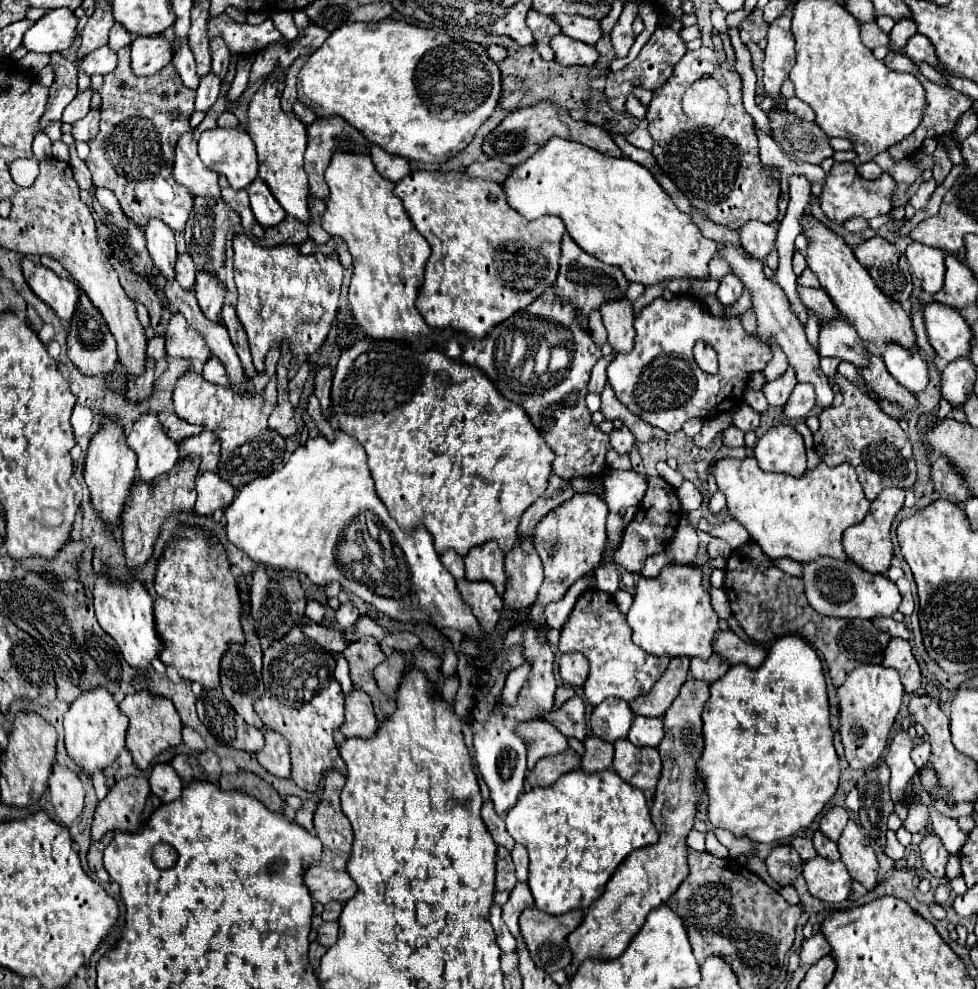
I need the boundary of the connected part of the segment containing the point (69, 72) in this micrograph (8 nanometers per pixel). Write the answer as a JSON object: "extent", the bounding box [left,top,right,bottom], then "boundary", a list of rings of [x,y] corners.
{"extent":[40,54,78,132],"boundary":[[[52,54],[50,64],[54,66],[54,82],[50,86],[50,94],[48,94],[48,106],[46,112],[40,120],[40,132],[52,122],[52,120],[60,120],[64,108],[74,100],[74,94],[78,92],[78,82],[76,82],[76,64],[68,62],[66,58],[62,58],[60,54]]]}

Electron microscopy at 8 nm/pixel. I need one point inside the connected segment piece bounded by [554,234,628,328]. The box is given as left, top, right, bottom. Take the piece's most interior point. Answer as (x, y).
(583, 280)

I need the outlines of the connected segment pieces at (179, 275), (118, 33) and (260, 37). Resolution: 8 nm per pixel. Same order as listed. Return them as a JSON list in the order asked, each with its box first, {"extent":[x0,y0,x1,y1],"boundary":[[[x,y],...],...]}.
[{"extent":[174,254,196,290],"boundary":[[[178,254],[178,260],[174,264],[174,272],[176,272],[176,280],[184,290],[192,290],[194,288],[194,278],[196,278],[196,266],[190,258],[190,254]]]},{"extent":[108,22,132,52],"boundary":[[[118,22],[112,26],[112,30],[110,30],[110,42],[108,42],[108,46],[114,50],[114,52],[118,52],[122,46],[126,46],[126,44],[130,44],[132,42],[132,36],[130,36],[130,32],[126,32]]]},{"extent":[208,14,282,54],"boundary":[[[220,14],[218,18],[210,18],[208,34],[210,38],[222,34],[232,54],[252,54],[262,46],[268,46],[270,42],[282,40],[282,34],[276,30],[270,18],[266,18],[258,26],[250,26],[250,24],[236,24],[226,14]]]}]

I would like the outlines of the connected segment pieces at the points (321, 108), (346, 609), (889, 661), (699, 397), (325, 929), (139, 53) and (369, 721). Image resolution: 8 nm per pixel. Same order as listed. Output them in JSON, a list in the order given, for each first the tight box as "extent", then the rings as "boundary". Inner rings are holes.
[{"extent":[298,18,502,164],"boundary":[[[386,18],[382,22],[368,22],[368,24],[358,22],[358,24],[340,26],[338,30],[334,30],[328,36],[328,40],[316,52],[312,52],[312,56],[308,58],[308,62],[302,66],[302,70],[298,74],[298,80],[300,80],[300,96],[298,98],[308,108],[312,108],[318,116],[342,116],[356,130],[360,130],[368,142],[384,148],[386,152],[404,156],[408,160],[420,160],[420,162],[430,162],[430,164],[434,164],[434,162],[446,162],[446,160],[454,158],[458,152],[462,152],[468,146],[468,142],[472,142],[476,130],[494,112],[494,108],[498,104],[498,98],[500,98],[500,90],[502,90],[502,86],[500,86],[500,70],[488,58],[488,52],[480,44],[466,42],[466,40],[454,40],[448,34],[434,32],[430,28],[412,26],[412,24],[406,24],[406,22],[400,22],[400,20],[392,20],[392,18]]]},{"extent":[336,602,360,630],"boundary":[[[352,602],[340,604],[340,608],[336,610],[336,620],[338,620],[338,624],[340,624],[344,630],[352,628],[358,618],[360,618],[360,612],[358,612],[358,608],[356,608]]]},{"extent":[882,638,920,692],"boundary":[[[892,638],[882,660],[884,668],[894,668],[900,674],[900,680],[904,684],[906,692],[916,692],[920,688],[920,668],[916,658],[912,656],[912,648],[906,640]]]},{"extent":[608,296,772,434],"boundary":[[[676,296],[672,302],[656,298],[634,319],[636,338],[632,352],[616,354],[608,366],[608,382],[616,398],[632,414],[668,434],[678,432],[690,418],[708,418],[716,414],[718,406],[720,412],[740,406],[746,378],[752,372],[764,370],[772,358],[770,346],[748,336],[736,316],[718,318],[706,312],[708,308],[704,302],[696,298]],[[698,340],[714,346],[720,360],[718,374],[706,374],[694,362],[692,346]]]},{"extent":[318,922,338,948],"boundary":[[[322,922],[318,928],[318,942],[326,948],[330,948],[338,938],[338,922]]]},{"extent":[132,36,174,76],"boundary":[[[138,36],[132,42],[132,70],[138,76],[152,76],[174,56],[172,42],[162,36]]]},{"extent":[340,690,376,736],"boundary":[[[352,690],[344,698],[344,724],[340,726],[340,732],[344,736],[372,736],[376,732],[376,716],[372,710],[372,700],[362,690]]]}]

